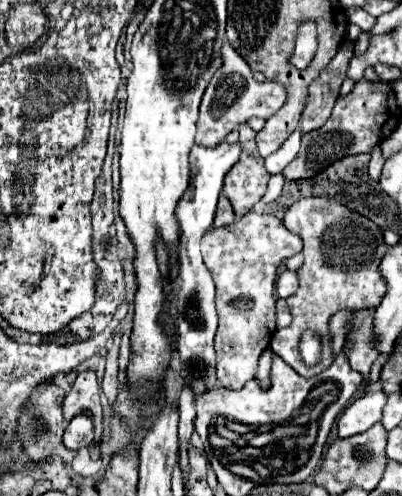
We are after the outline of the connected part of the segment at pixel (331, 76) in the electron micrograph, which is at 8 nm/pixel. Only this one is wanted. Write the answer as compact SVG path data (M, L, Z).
M344 42L338 54L332 58L332 62L320 72L320 76L314 82L310 82L308 102L300 116L300 130L304 134L320 128L328 120L332 106L340 94L340 86L344 82L350 58L352 58L352 46Z

